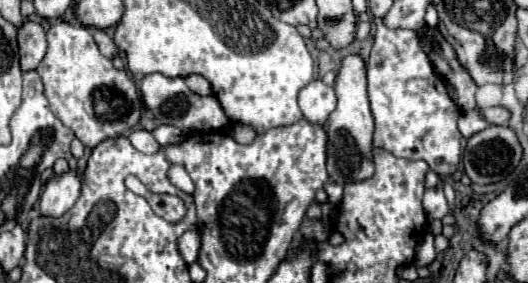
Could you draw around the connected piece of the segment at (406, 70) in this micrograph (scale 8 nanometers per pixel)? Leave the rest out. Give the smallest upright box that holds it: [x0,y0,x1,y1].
[367,19,461,177]

